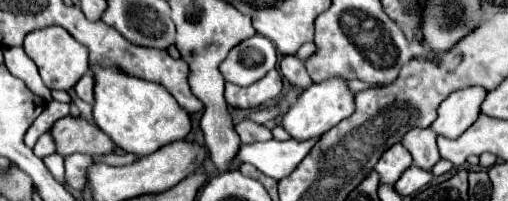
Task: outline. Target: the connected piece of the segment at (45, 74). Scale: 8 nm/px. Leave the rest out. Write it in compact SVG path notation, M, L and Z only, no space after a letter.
M46 27L28 33L24 39L24 51L36 63L44 85L50 89L70 91L78 83L78 79L88 71L88 49L76 43L76 39L72 39L72 35L62 27Z

